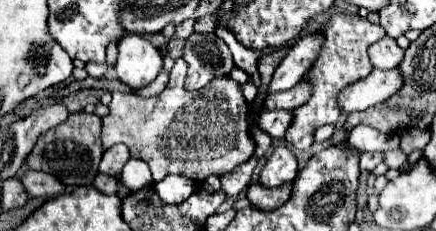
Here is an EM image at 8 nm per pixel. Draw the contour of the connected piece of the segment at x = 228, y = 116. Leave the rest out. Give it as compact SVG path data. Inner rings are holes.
M177 59L167 87L157 97L145 99L115 91L109 115L103 117L103 147L109 149L115 143L127 145L131 157L149 163L155 181L167 175L183 175L195 183L205 181L209 175L221 177L247 161L255 151L247 121L249 105L241 85L231 77L219 77L203 87L203 91L187 91L185 75L187 63Z

